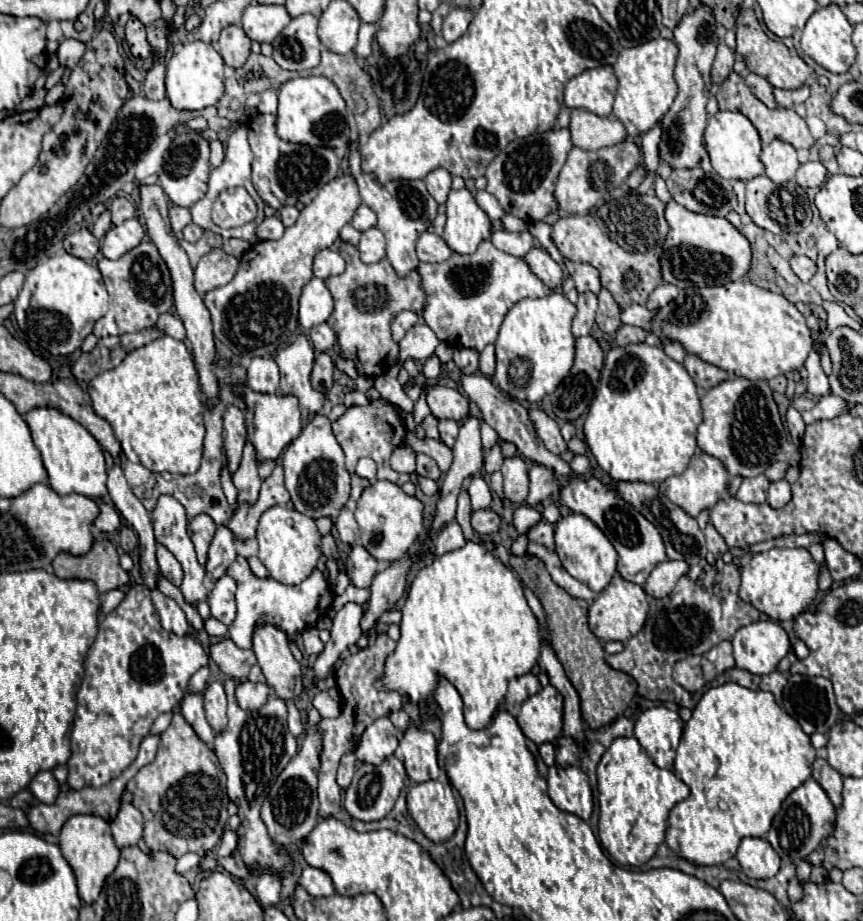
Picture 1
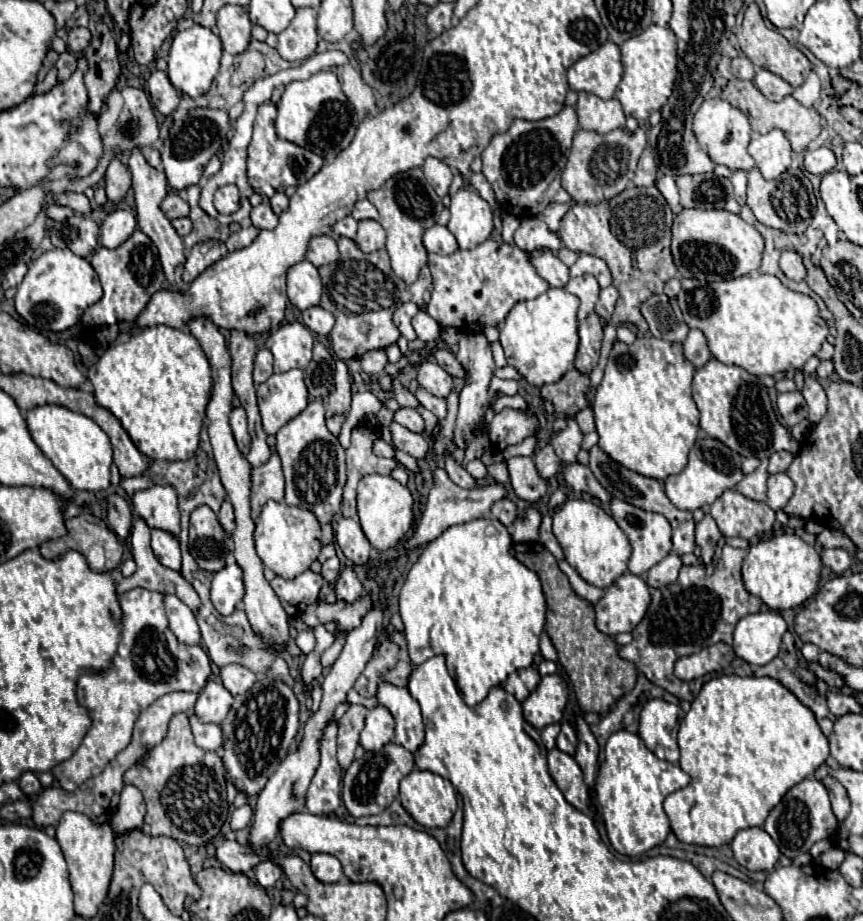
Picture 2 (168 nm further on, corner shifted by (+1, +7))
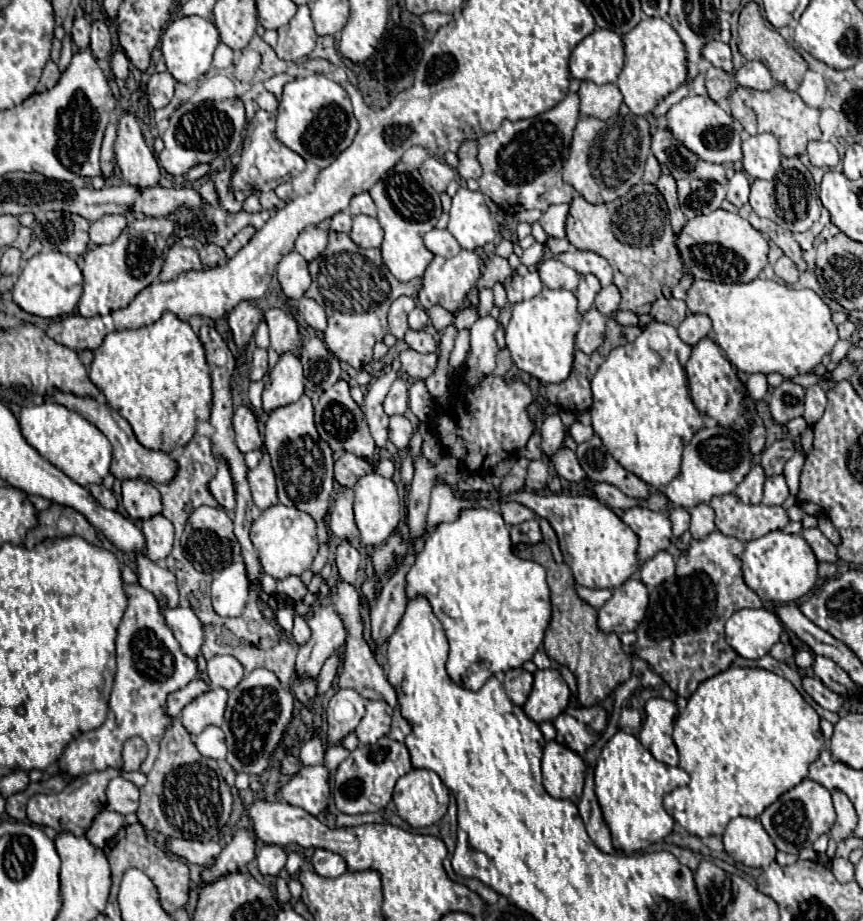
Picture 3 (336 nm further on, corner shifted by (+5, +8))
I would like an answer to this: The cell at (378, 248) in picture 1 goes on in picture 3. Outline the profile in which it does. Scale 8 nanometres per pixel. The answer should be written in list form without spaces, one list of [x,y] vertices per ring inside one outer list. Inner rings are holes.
[[[356,215],[354,217],[354,225],[352,225],[352,231],[350,231],[350,239],[362,247],[362,249],[368,249],[368,247],[380,247],[382,243],[382,227],[380,223],[374,219],[374,217],[368,217],[368,215]]]

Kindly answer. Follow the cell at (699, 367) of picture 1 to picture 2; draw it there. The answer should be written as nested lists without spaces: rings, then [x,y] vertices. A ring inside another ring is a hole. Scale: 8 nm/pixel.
[[[690,330],[688,332],[688,338],[684,340],[684,356],[696,366],[696,368],[702,368],[710,358],[710,350],[708,350],[708,344],[706,344],[706,338],[700,330]]]

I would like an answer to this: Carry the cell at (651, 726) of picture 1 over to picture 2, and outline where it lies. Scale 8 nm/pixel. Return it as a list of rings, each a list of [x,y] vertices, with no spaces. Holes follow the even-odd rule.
[[[648,700],[640,712],[638,734],[646,748],[660,760],[678,764],[676,732],[680,722],[680,708],[666,700]]]

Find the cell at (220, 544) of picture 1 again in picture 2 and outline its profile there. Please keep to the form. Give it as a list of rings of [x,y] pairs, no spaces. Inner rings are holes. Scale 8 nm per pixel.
[[[226,500],[218,512],[218,520],[222,524],[222,528],[226,530],[226,536],[230,540],[230,534],[234,532],[234,510],[232,510],[232,504]]]

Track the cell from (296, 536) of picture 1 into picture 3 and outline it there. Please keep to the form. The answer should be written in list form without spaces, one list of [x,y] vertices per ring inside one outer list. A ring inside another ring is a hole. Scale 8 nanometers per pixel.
[[[280,503],[268,507],[252,523],[250,539],[258,551],[262,569],[274,579],[286,579],[290,575],[300,577],[306,569],[310,569],[314,557],[318,555],[318,537],[316,537],[314,519],[308,513],[302,513],[294,507],[286,507]]]

